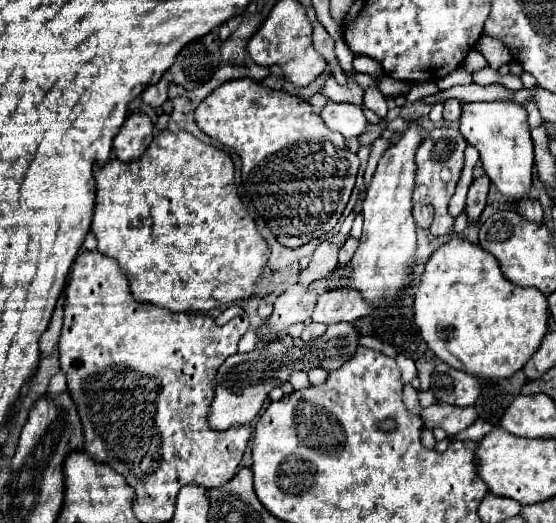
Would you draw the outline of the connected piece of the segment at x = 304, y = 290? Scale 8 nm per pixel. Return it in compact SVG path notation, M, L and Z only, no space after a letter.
M326 278L312 282L310 286L290 286L284 294L278 296L276 304L274 304L274 314L264 322L262 328L272 328L278 332L276 340L282 340L282 336L286 336L286 330L296 324L296 322L304 322L306 318L310 318L318 298L328 292L328 290L336 290L336 288L344 288L344 286L336 286L330 284Z

